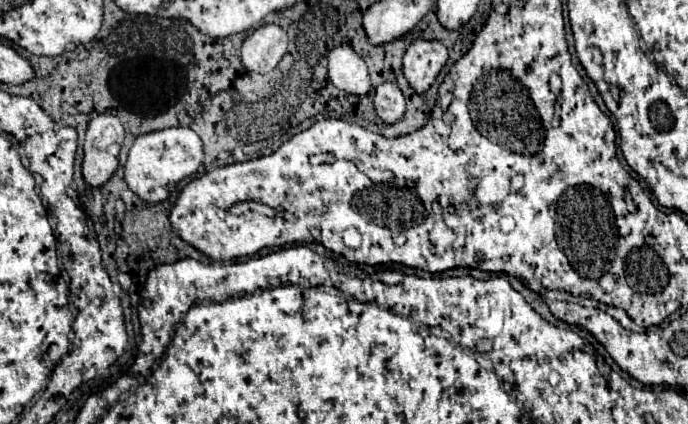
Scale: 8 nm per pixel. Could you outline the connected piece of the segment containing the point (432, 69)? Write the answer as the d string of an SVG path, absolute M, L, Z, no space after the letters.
M415 40L403 56L403 74L417 94L423 94L447 64L447 48L437 40Z

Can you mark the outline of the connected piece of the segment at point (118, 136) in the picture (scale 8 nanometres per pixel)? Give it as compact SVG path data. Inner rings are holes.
M93 114L85 136L83 178L89 186L105 184L119 166L119 150L125 132L113 114Z

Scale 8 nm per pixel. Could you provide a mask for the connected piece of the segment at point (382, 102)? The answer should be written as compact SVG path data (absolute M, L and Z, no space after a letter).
M383 82L375 90L375 110L385 124L399 122L405 114L405 98L401 90L391 82Z

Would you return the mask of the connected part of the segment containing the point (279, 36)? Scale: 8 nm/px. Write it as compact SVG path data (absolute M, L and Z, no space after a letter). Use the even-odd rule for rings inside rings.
M265 24L249 34L241 48L241 60L247 70L271 72L287 50L287 34L277 24Z

